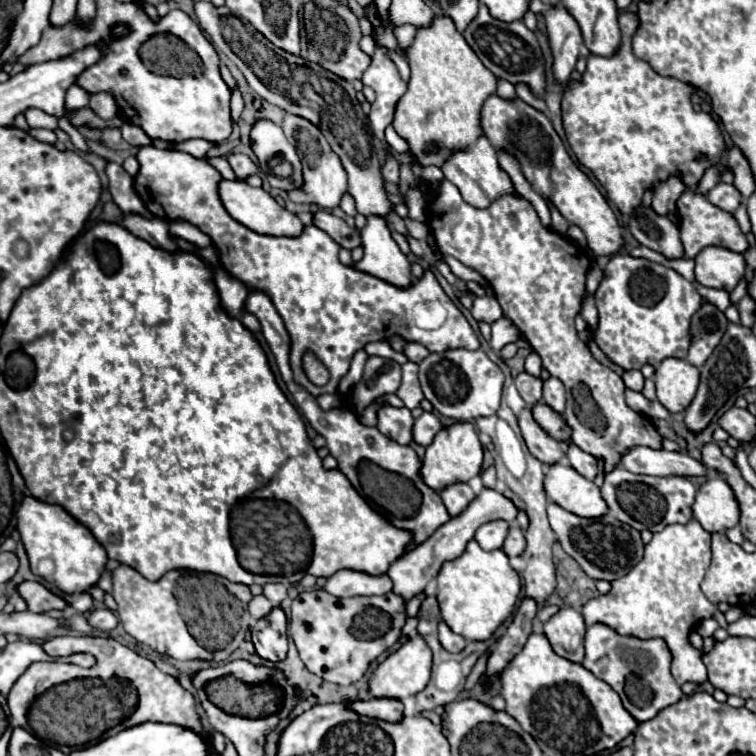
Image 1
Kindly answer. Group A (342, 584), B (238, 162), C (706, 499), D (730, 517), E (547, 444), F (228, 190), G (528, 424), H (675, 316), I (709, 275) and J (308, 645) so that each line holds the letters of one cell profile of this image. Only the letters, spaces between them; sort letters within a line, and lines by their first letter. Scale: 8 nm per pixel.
A
B
C D
E G
F
H
I
J

